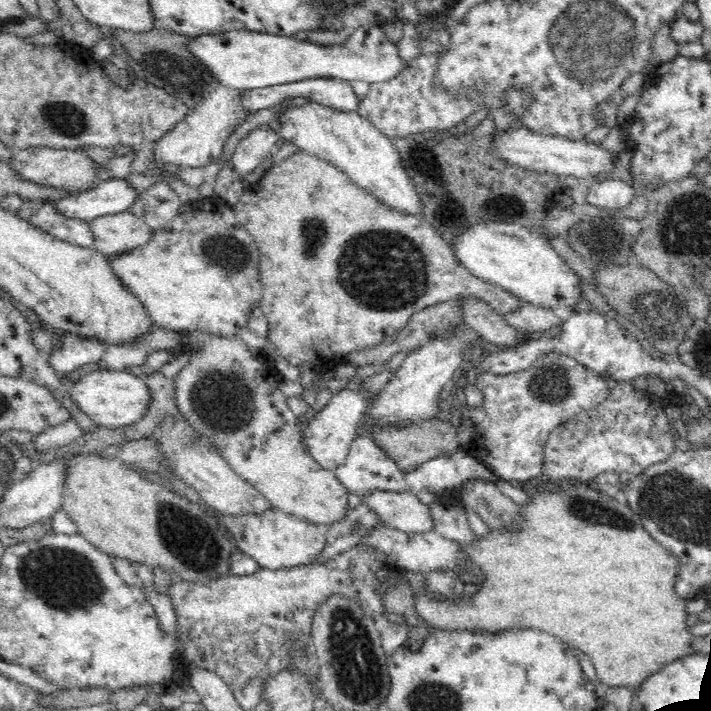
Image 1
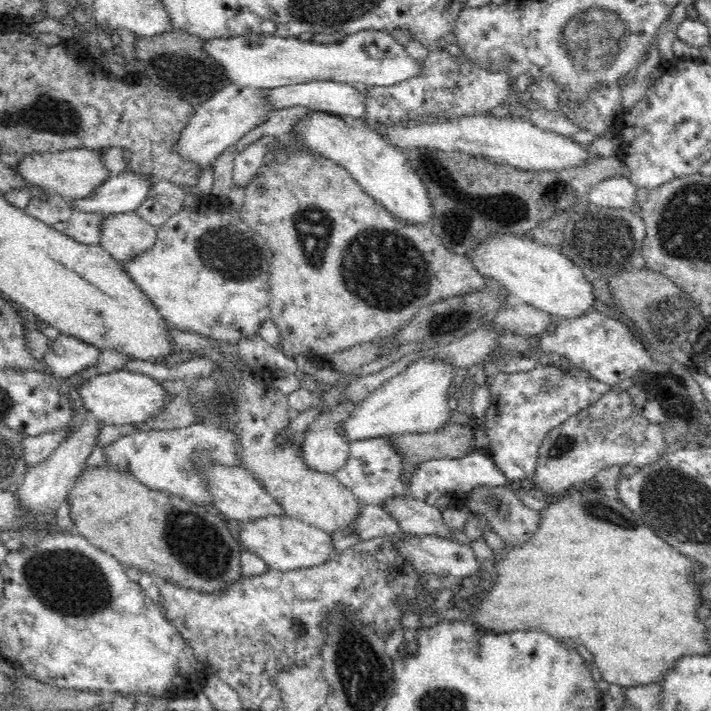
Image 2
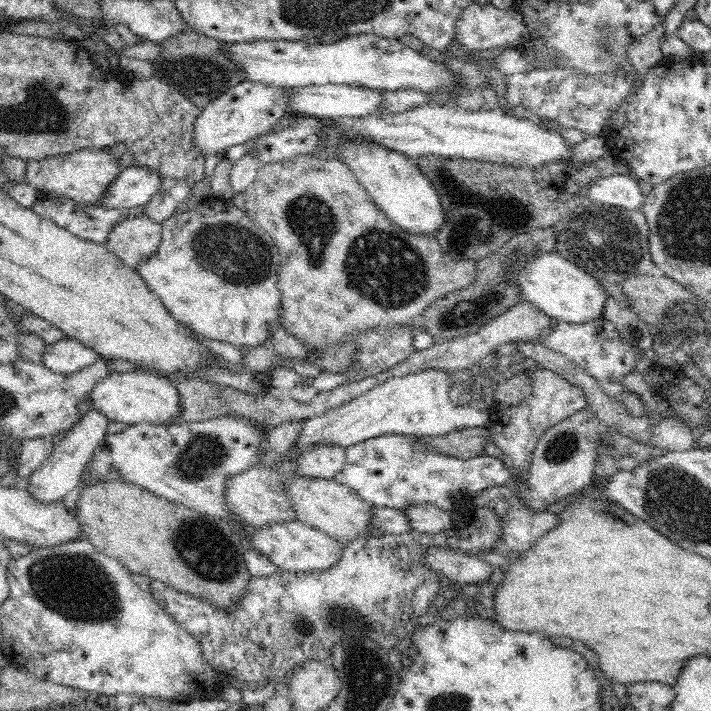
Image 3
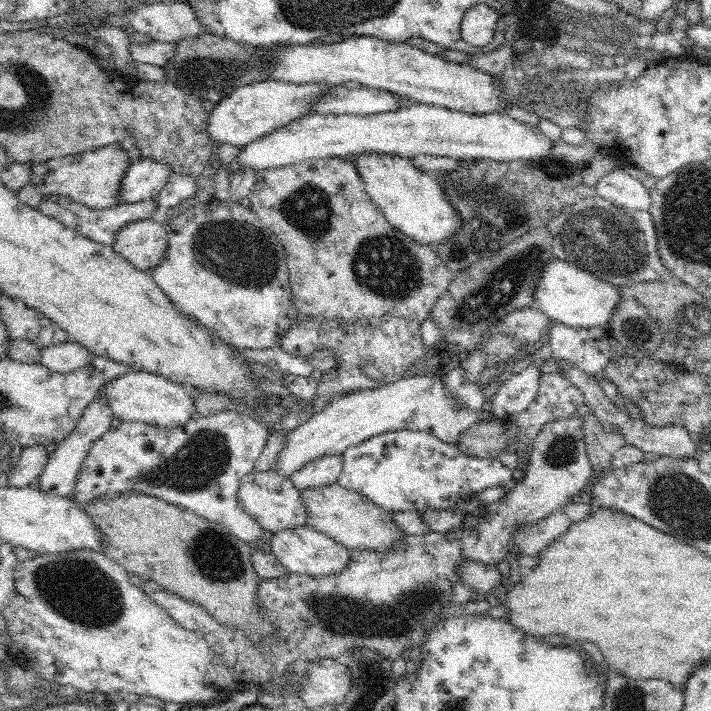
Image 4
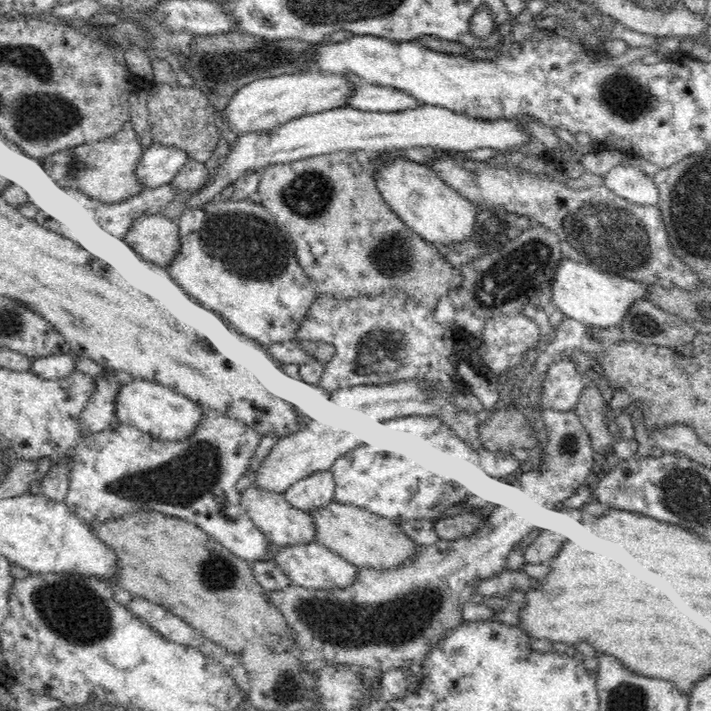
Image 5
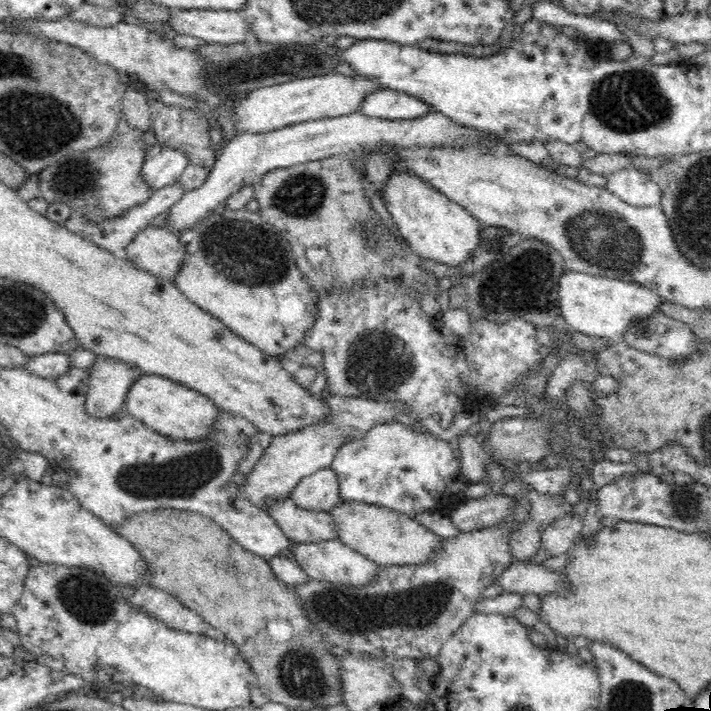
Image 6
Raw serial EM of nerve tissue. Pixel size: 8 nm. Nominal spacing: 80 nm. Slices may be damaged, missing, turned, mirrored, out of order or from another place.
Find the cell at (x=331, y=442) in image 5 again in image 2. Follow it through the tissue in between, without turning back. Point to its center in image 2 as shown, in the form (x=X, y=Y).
(x=415, y=402)

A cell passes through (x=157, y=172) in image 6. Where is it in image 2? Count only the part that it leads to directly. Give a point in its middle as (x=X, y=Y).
(x=124, y=192)

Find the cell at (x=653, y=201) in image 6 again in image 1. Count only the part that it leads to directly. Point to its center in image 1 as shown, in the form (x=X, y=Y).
(x=609, y=194)

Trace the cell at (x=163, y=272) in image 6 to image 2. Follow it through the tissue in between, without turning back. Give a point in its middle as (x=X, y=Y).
(x=125, y=236)

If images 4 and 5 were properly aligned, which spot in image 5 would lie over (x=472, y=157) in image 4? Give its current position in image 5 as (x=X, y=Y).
(x=475, y=152)

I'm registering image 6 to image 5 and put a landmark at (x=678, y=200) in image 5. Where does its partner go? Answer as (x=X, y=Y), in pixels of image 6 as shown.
(x=675, y=204)

